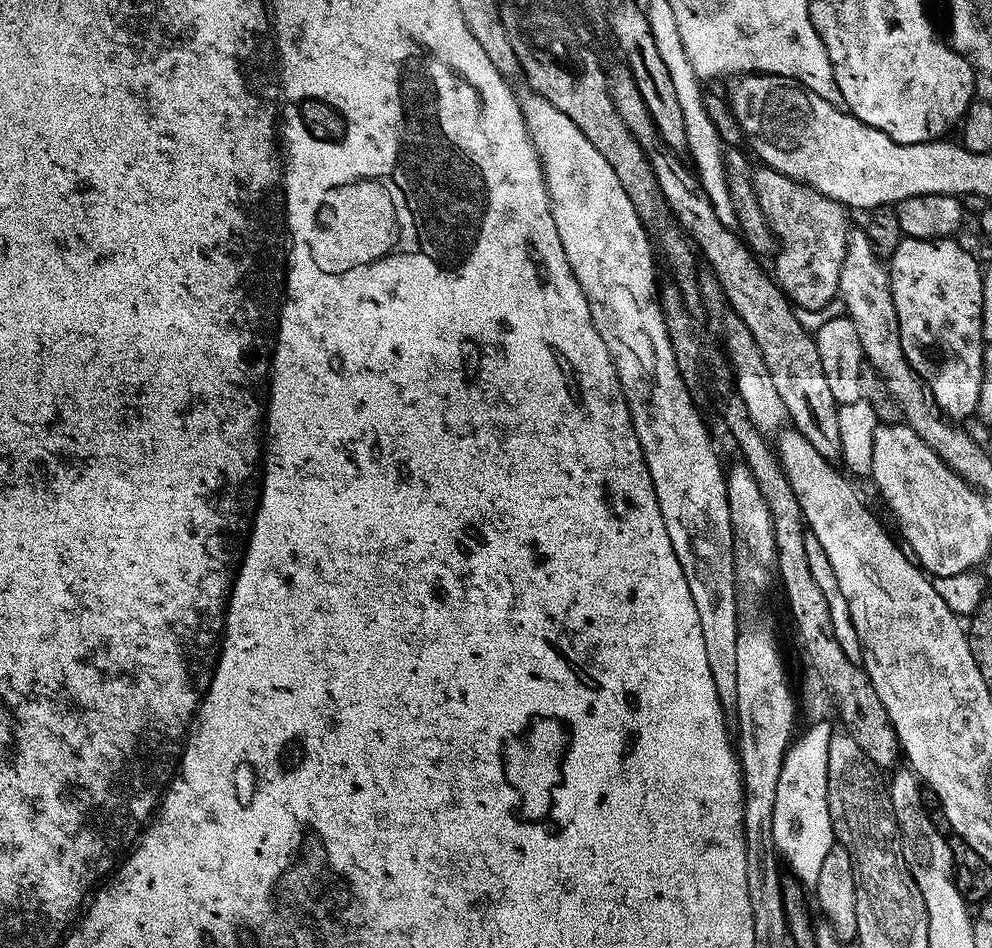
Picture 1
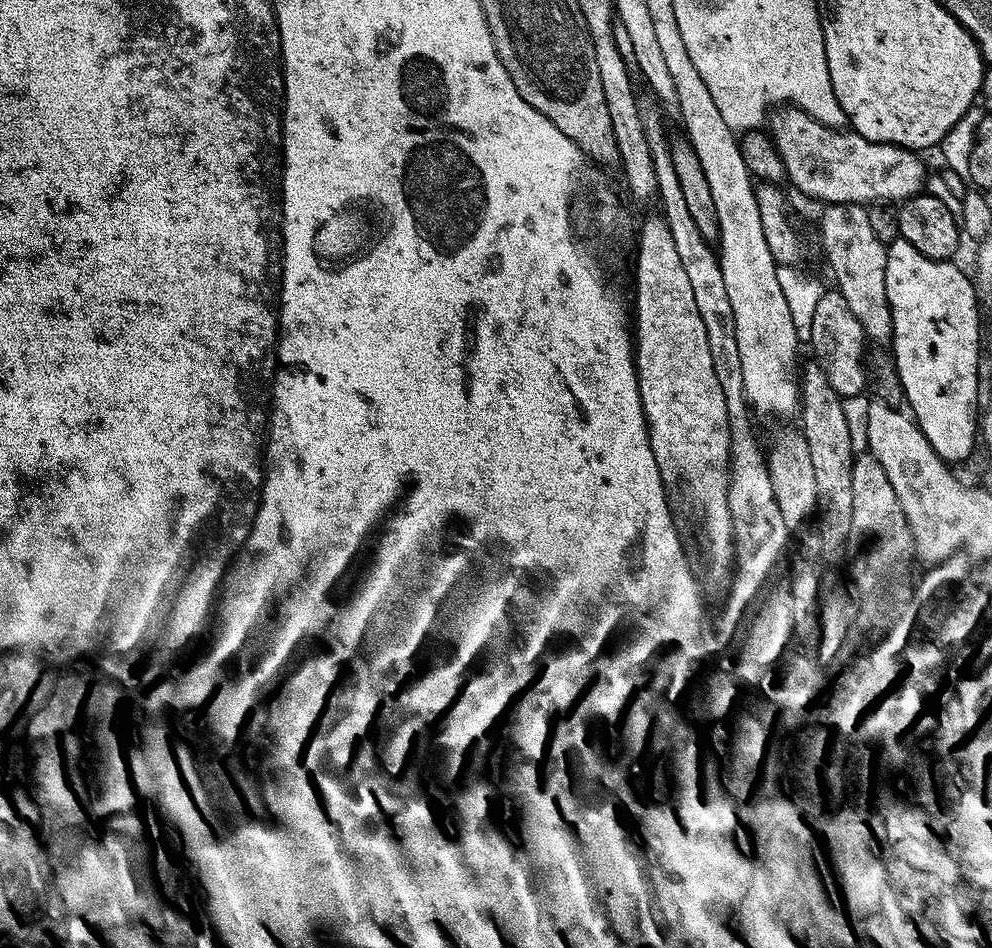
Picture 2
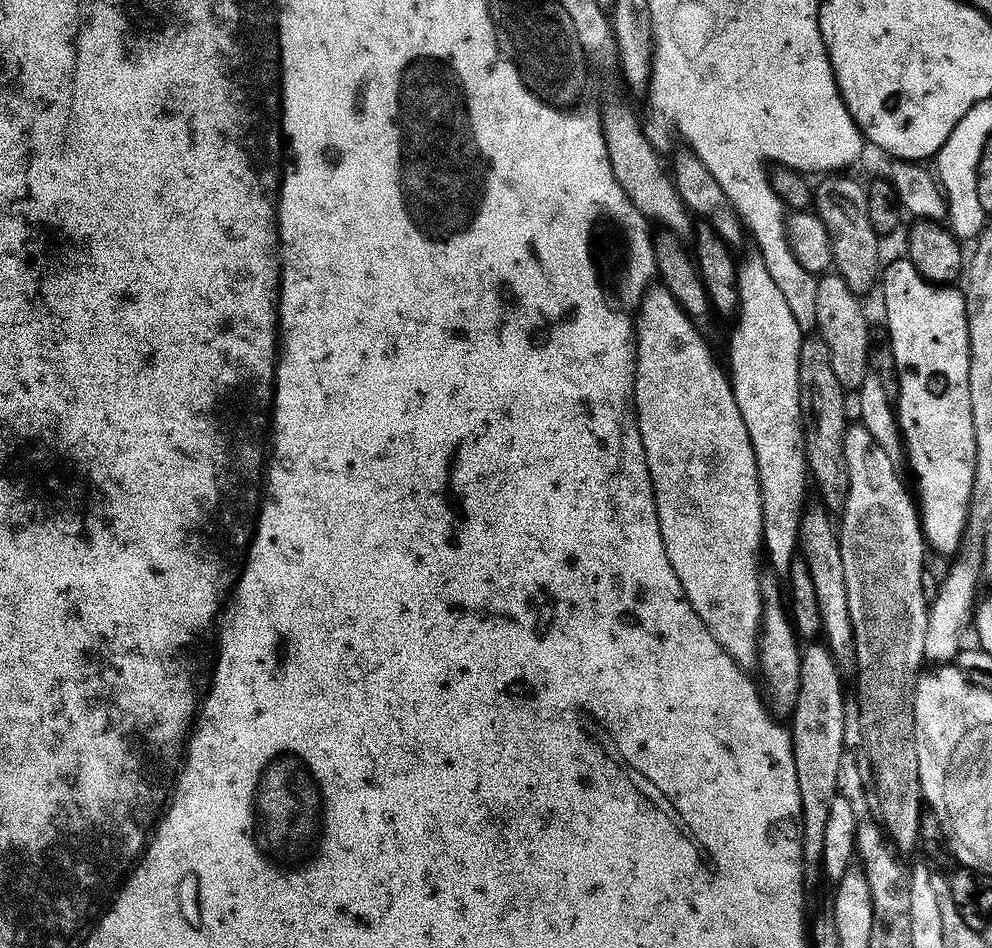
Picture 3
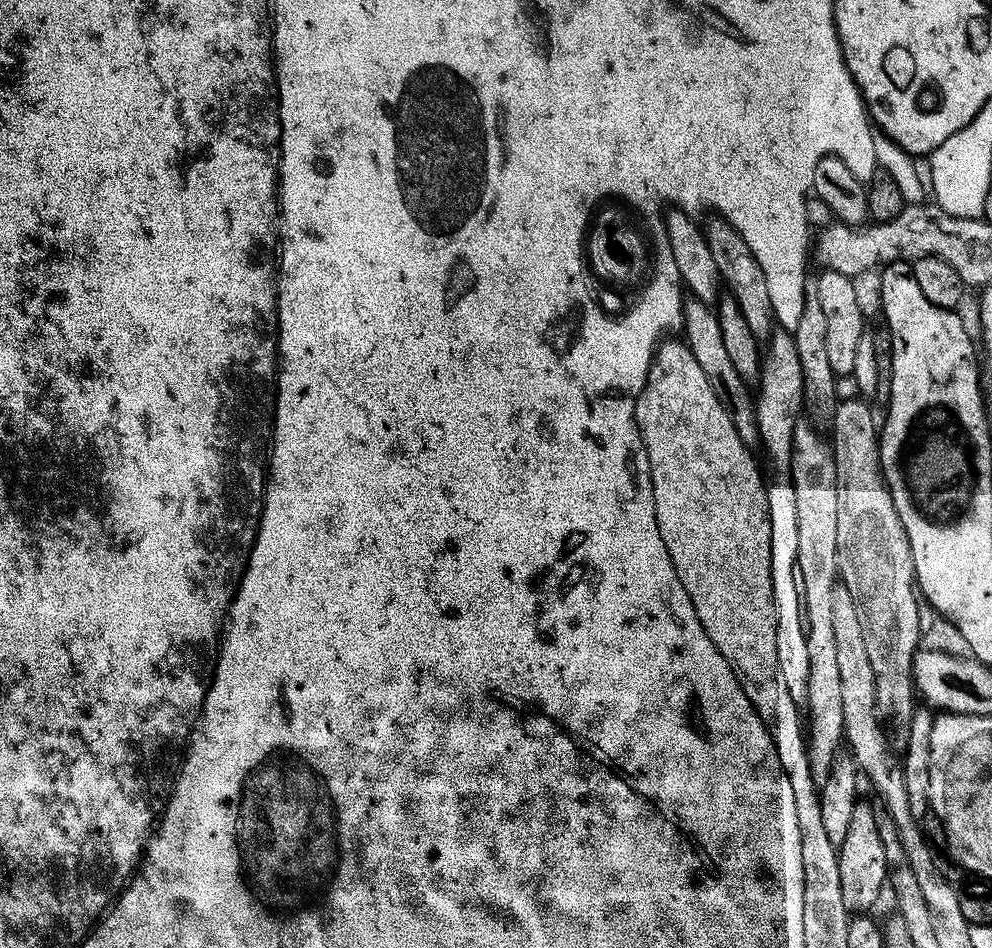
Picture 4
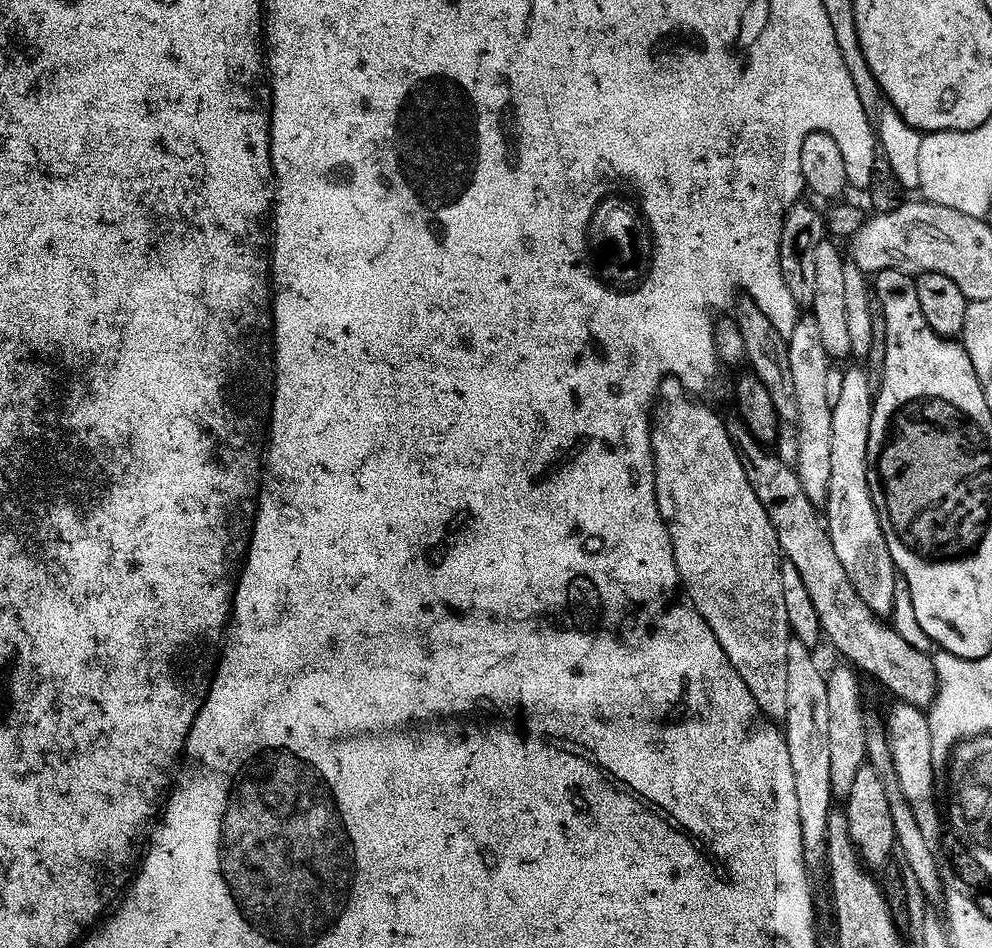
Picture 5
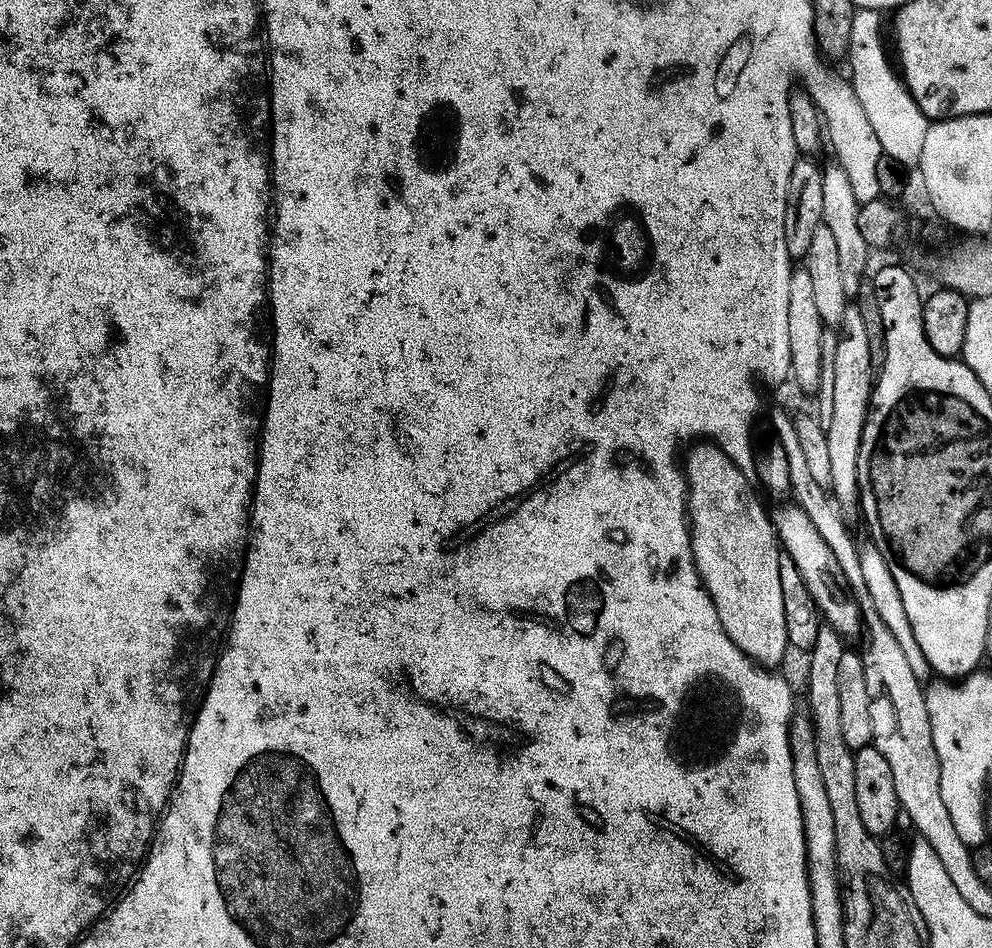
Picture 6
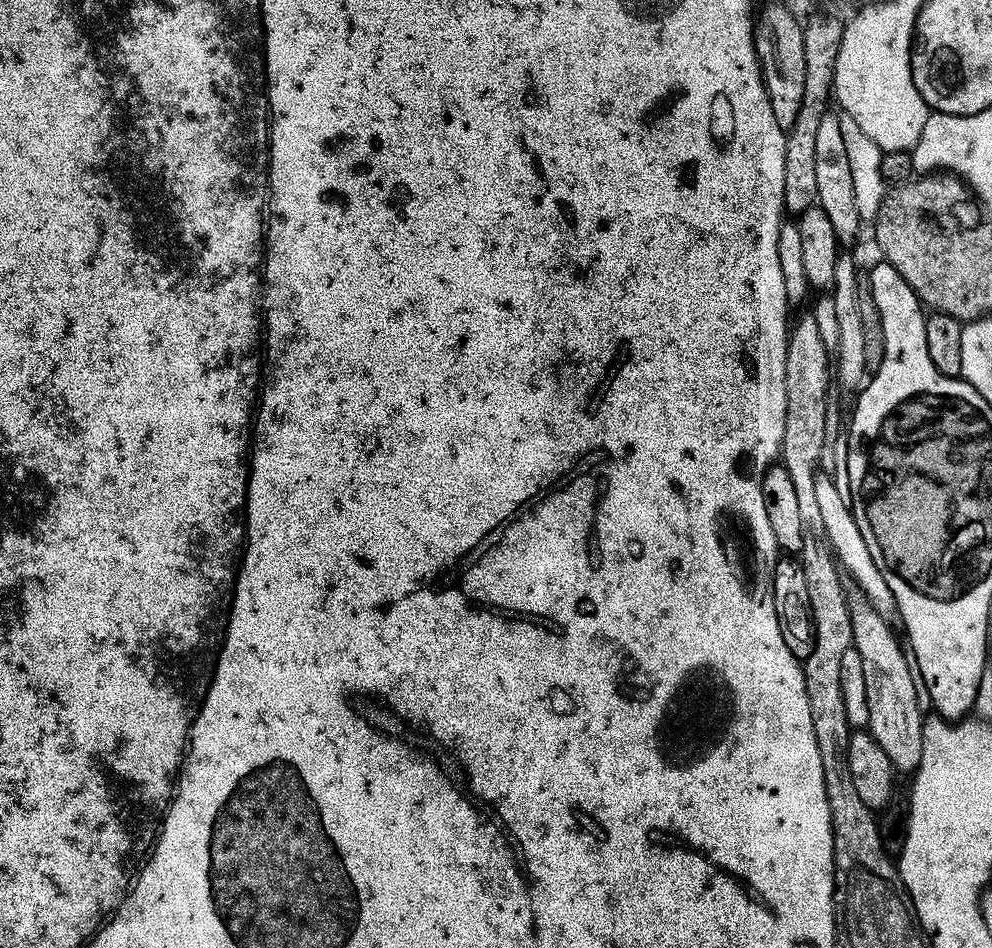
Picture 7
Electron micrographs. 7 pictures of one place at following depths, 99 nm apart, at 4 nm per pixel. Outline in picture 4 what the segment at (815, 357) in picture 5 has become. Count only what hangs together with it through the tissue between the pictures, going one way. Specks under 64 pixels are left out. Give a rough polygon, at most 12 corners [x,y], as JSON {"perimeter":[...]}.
{"perimeter":[[793,434],[790,479],[810,686],[806,739],[817,786],[844,740],[830,615],[838,582],[831,443]]}

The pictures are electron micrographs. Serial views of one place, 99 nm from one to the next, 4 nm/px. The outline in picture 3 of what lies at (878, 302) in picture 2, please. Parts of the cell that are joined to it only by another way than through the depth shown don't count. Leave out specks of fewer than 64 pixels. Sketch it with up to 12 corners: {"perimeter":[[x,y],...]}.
{"perimeter":[[828,174],[814,211],[835,271],[857,294],[877,283],[881,237],[865,185]]}

